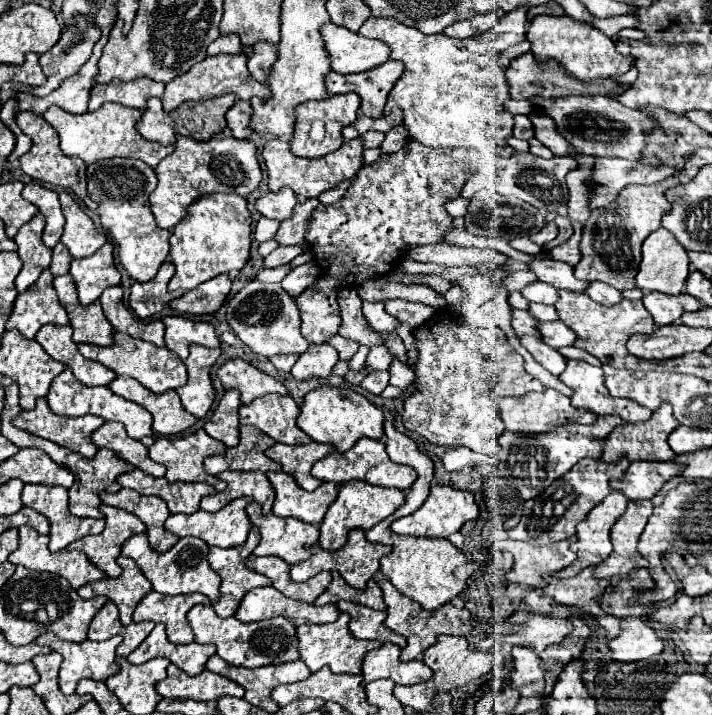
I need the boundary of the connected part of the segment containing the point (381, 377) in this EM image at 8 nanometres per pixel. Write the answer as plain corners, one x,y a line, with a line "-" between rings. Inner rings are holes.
371,370
365,376
365,380
361,382
361,386
371,394
381,394
387,384
389,384
389,372
387,370

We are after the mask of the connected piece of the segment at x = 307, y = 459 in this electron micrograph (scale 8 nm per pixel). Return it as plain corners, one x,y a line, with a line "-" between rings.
311,442
307,446
287,446
287,444
273,444
267,450
267,456
283,466
283,472
291,474
303,490
313,492
319,488
321,480
311,476
311,466
333,452
333,446

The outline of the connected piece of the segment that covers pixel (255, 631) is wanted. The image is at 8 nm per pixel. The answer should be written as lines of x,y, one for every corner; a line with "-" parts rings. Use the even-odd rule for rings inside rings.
193,606
187,614
195,640
199,644
215,644
217,654
233,666
259,668
267,664
285,664
291,660
299,660
299,640
295,640
295,626
283,616
259,620
245,624
237,618
219,618
211,606

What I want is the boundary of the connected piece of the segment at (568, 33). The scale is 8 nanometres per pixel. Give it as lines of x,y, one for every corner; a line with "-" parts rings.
535,16
529,22
525,40
531,42
531,52
535,54
535,60
539,64
555,60
561,68
565,68
573,78
577,80
595,80
595,78
619,78
625,74
635,58
633,56
621,56
615,50
615,44
609,36
593,28
591,24
577,22
569,16

